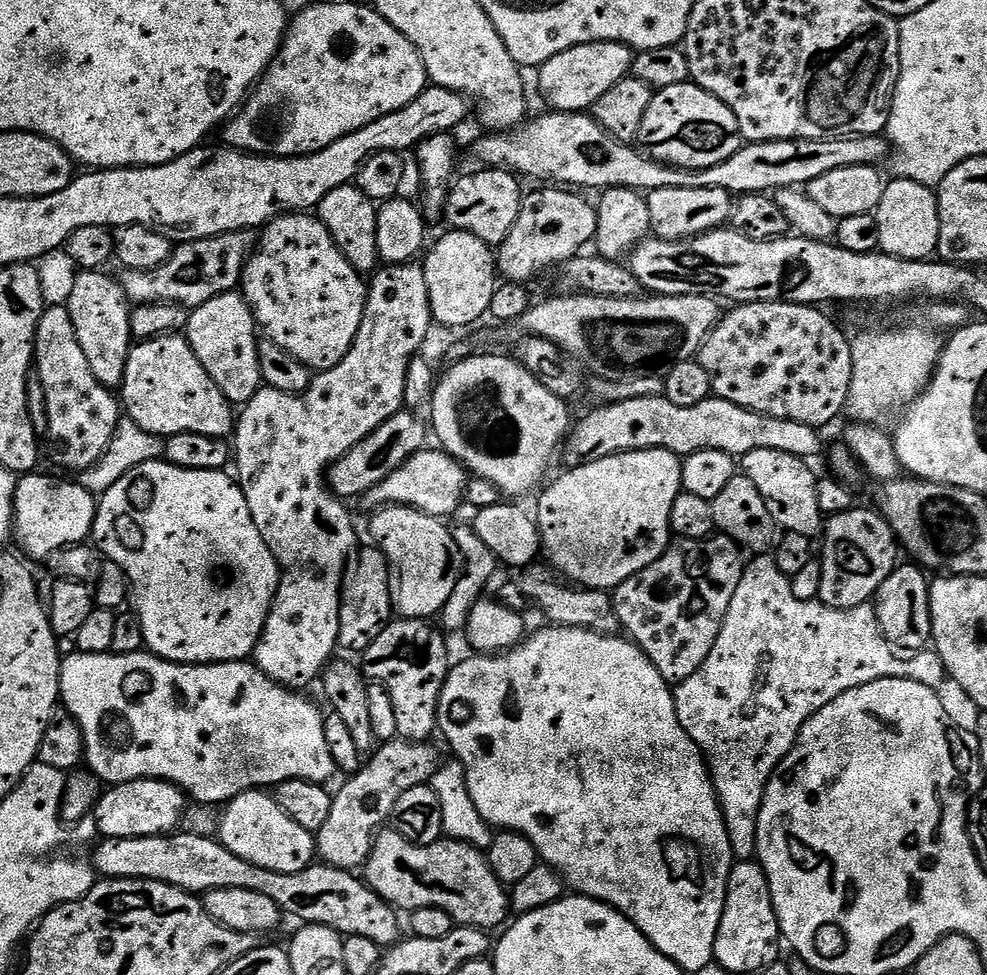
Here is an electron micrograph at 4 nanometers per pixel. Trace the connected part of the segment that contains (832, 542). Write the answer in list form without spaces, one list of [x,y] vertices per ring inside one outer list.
[[[860,506],[853,507],[850,512],[843,512],[837,516],[827,517],[826,523],[822,528],[822,541],[824,540],[824,565],[820,568],[820,588],[821,592],[818,593],[819,599],[823,603],[828,604],[832,608],[853,608],[854,606],[862,606],[869,603],[875,597],[876,591],[882,586],[882,582],[885,582],[886,578],[890,577],[890,574],[898,567],[898,560],[896,560],[896,552],[898,553],[898,541],[896,535],[892,532],[892,527],[884,521],[884,517],[880,515],[879,511],[871,510],[867,512],[866,509],[860,508]]]

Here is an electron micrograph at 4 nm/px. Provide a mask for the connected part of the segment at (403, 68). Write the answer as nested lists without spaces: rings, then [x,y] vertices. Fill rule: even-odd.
[[[312,4],[305,12],[300,12],[297,16],[295,13],[290,24],[290,31],[285,35],[284,43],[280,45],[276,57],[272,59],[272,65],[257,80],[255,88],[248,94],[248,99],[227,121],[223,129],[223,132],[225,131],[223,143],[229,148],[239,148],[242,152],[262,156],[309,156],[338,142],[338,138],[354,130],[362,130],[370,122],[392,114],[394,110],[402,110],[402,106],[414,102],[414,98],[418,98],[418,94],[422,94],[429,84],[428,71],[424,68],[418,50],[401,32],[394,30],[394,26],[390,26],[390,22],[386,22],[386,18],[382,18],[375,7],[363,8],[360,4]]]

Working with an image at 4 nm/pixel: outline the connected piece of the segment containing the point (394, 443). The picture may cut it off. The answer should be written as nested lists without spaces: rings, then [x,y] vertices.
[[[412,410],[395,412],[390,419],[382,422],[374,434],[362,438],[358,446],[354,446],[342,458],[338,458],[328,470],[326,477],[327,487],[331,488],[335,496],[345,502],[352,502],[355,496],[364,496],[371,488],[376,488],[380,483],[391,481],[392,475],[402,467],[414,454],[418,454],[426,447],[429,429],[419,420],[417,413]]]

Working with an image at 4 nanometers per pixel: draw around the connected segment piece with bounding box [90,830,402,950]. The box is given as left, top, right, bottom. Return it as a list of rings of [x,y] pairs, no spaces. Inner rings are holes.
[[[192,830],[166,836],[143,836],[142,838],[126,838],[125,840],[101,839],[95,845],[96,853],[90,857],[90,863],[101,877],[109,880],[153,880],[180,888],[183,892],[203,894],[214,890],[254,890],[258,894],[266,894],[280,907],[285,917],[293,916],[304,924],[321,924],[330,926],[344,936],[361,936],[370,938],[370,942],[379,944],[387,950],[400,943],[400,920],[397,909],[384,901],[355,871],[347,868],[334,868],[323,862],[313,863],[294,874],[282,874],[274,870],[266,870],[262,866],[254,866],[254,862],[246,862],[246,858],[238,858],[219,839],[211,835],[199,835]]]

